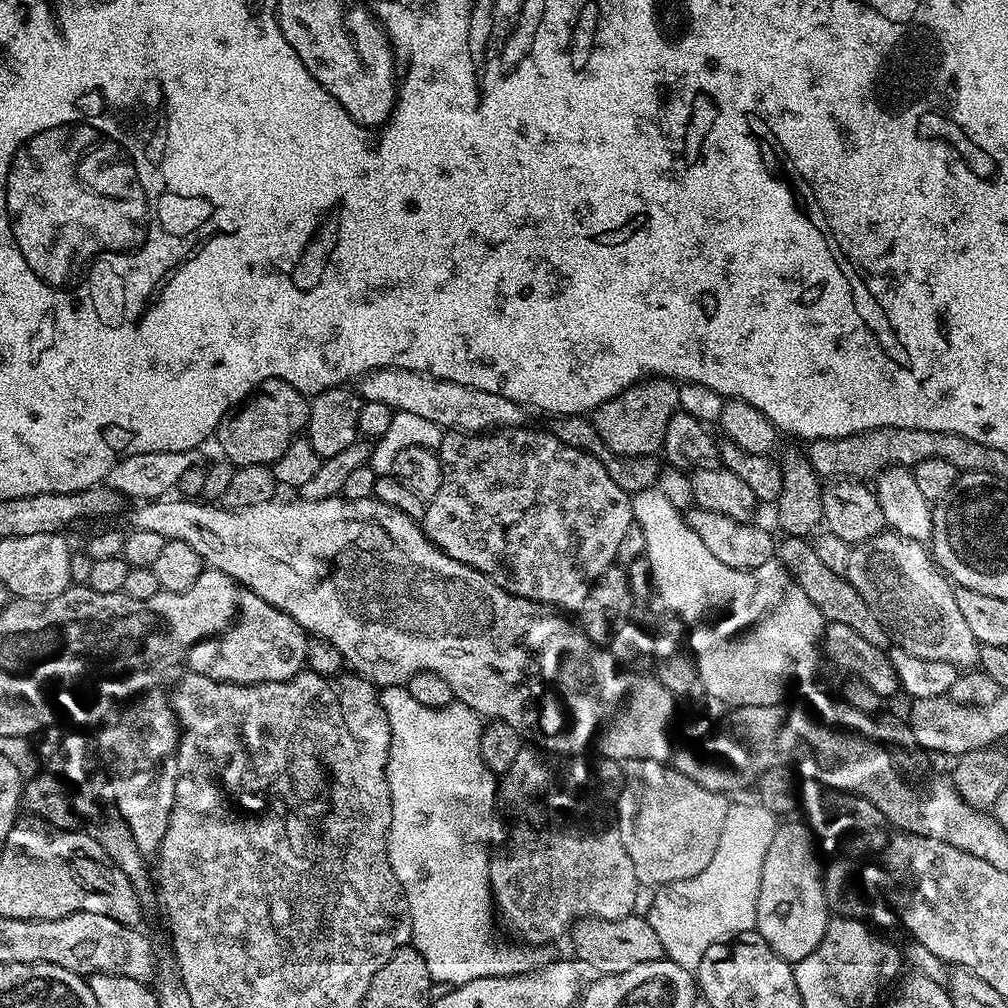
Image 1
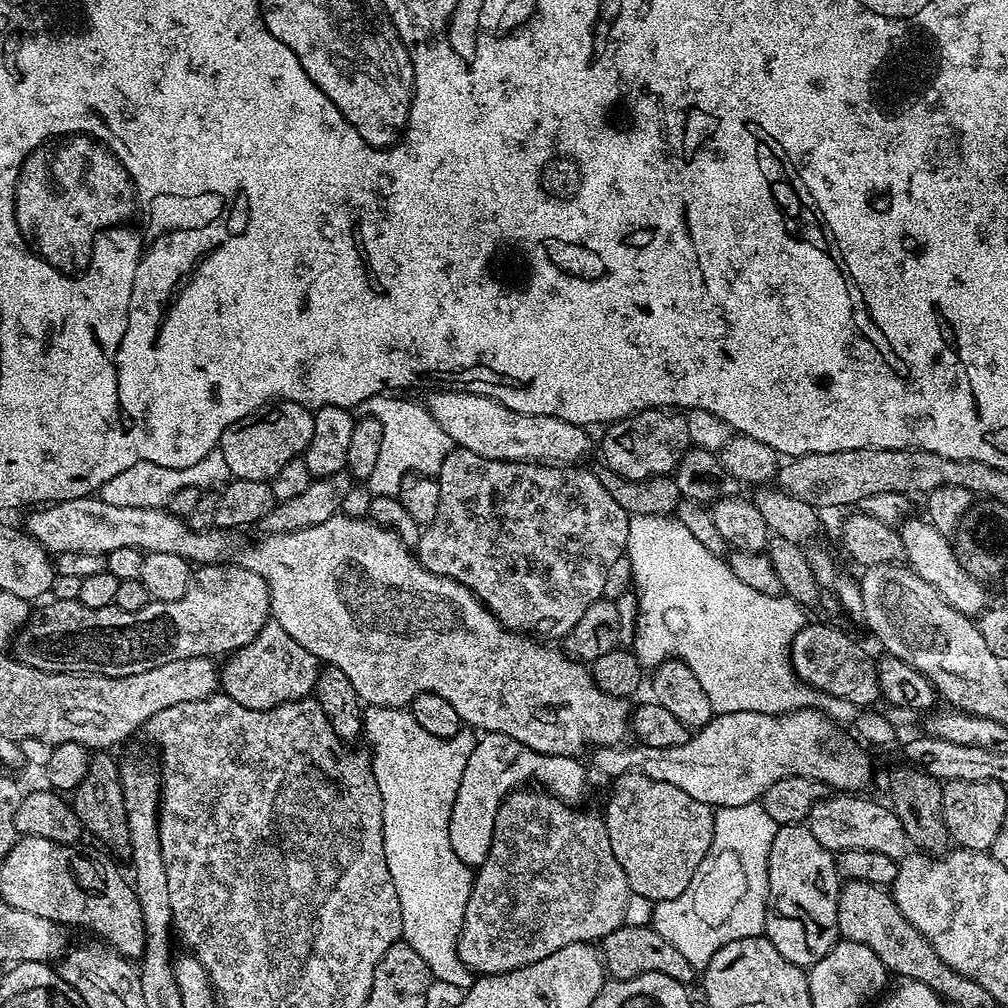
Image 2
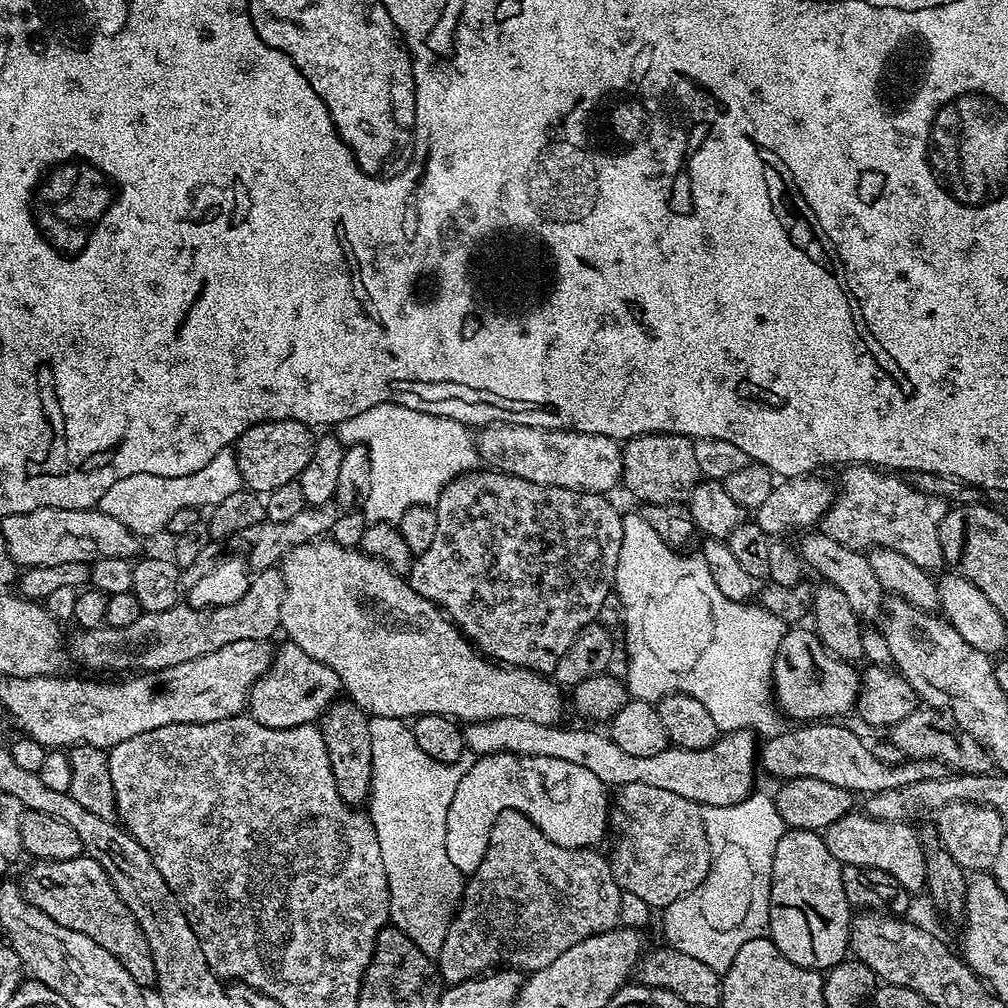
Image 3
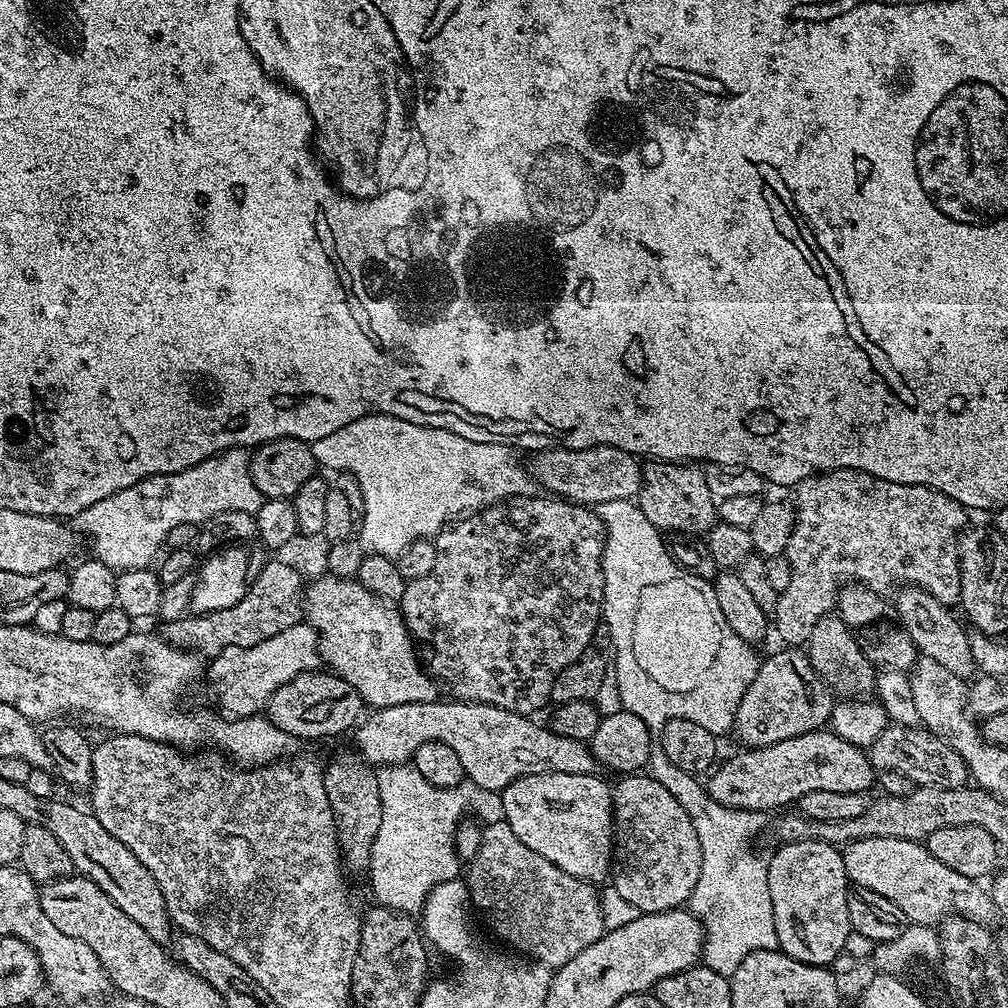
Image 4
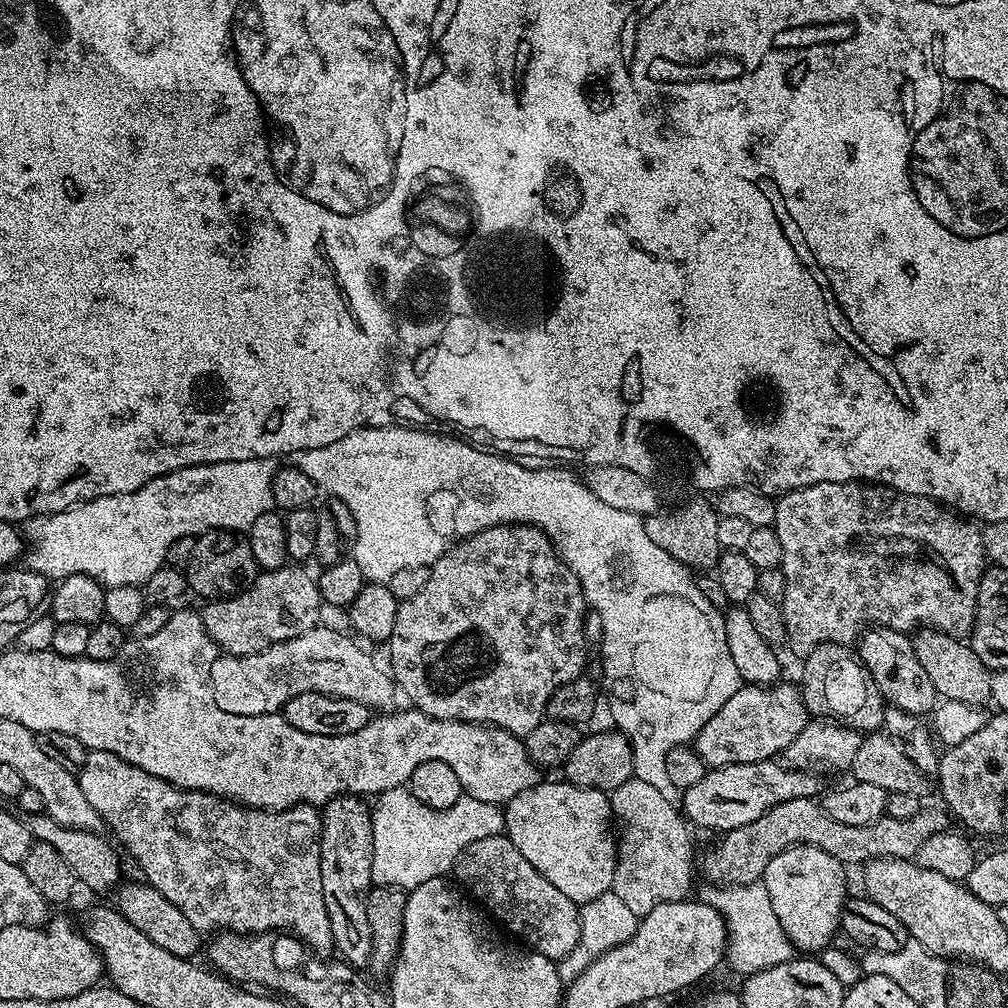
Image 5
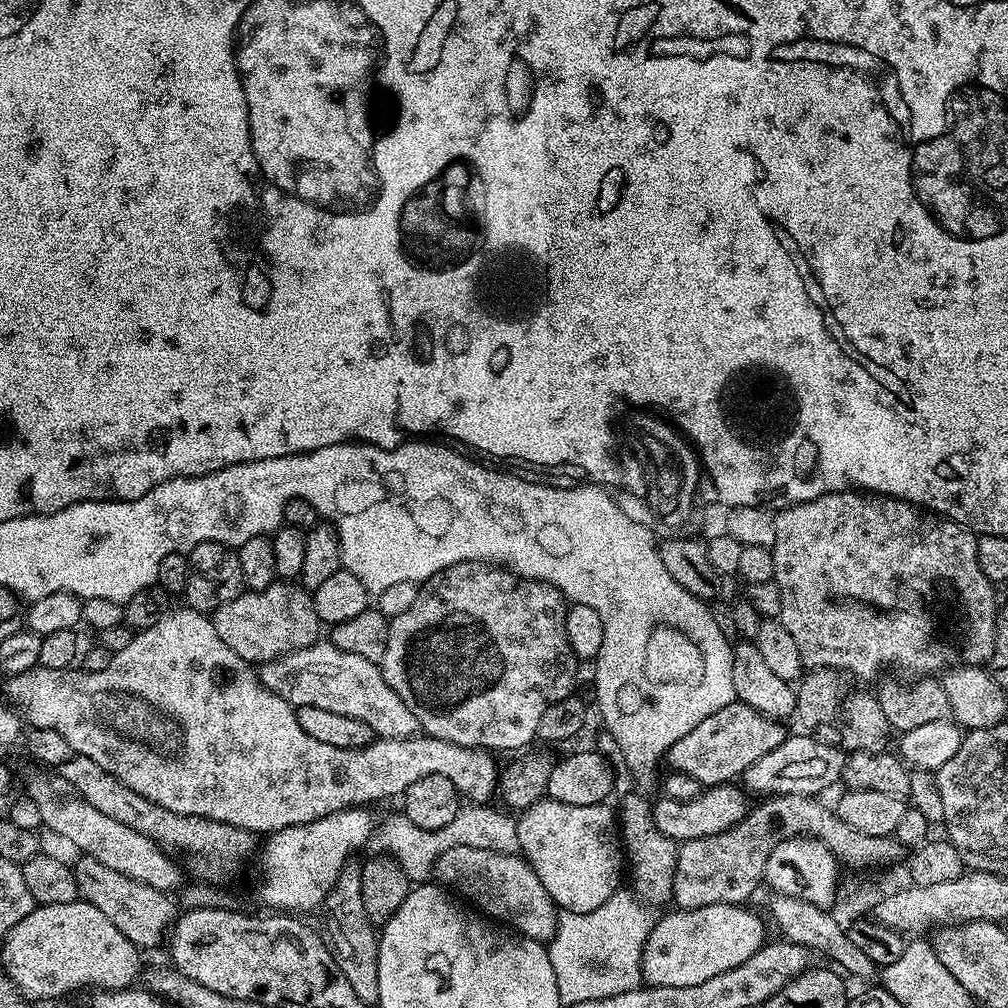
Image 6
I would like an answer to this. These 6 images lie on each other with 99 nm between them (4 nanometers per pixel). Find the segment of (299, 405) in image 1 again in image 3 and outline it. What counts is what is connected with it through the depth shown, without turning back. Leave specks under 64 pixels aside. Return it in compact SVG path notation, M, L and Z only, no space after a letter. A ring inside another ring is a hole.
M263 420L260 423L249 423L248 429L237 438L234 445L240 483L247 491L267 494L278 490L278 486L286 486L291 480L299 480L302 470L310 462L310 454L314 454L317 437L312 436L313 429L297 420Z

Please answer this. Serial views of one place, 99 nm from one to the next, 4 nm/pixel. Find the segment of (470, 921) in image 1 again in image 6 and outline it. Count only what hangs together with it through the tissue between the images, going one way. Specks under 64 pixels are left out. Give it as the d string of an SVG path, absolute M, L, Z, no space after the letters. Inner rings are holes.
M464 806L459 814L446 826L431 832L422 830L410 822L410 818L403 814L388 816L384 821L379 821L374 832L375 843L380 843L379 851L383 855L391 856L397 860L409 880L413 882L424 882L433 875L436 859L446 850L454 846L474 846L478 850L494 850L495 852L506 852L516 854L520 852L518 830L516 820L508 817L505 811L492 808L493 806Z

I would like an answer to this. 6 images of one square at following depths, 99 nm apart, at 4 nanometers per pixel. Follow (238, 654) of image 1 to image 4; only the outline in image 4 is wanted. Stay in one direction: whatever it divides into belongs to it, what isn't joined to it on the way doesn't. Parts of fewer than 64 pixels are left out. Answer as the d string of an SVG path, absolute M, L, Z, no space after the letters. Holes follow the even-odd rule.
M313 670L298 674L293 680L286 682L286 686L278 689L268 699L266 705L267 720L274 726L278 726L278 730L290 734L300 742L303 740L320 740L323 736L340 736L343 732L348 731L351 733L361 723L365 712L366 705L358 694L358 690L354 690L354 686L350 686L350 682L346 682L341 676L328 670Z

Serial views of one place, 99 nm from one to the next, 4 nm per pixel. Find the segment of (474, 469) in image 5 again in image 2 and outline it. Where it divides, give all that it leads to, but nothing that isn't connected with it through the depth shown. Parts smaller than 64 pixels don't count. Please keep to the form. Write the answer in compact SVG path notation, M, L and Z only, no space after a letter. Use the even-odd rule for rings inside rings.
M400 394L371 396L362 406L363 415L374 416L382 422L382 450L374 465L374 474L366 481L366 487L373 496L396 496L400 484L409 474L435 477L439 473L446 454L452 451L452 439L434 422L423 403L403 400ZM642 514L641 516L633 515L628 521L628 546L626 549L626 564L632 567L632 584L637 596L638 614L637 628L634 634L631 651L636 653L637 660L645 669L651 670L656 668L663 660L671 660L673 658L686 662L686 666L690 666L690 670L694 670L694 678L698 678L698 682L702 685L702 690L706 690L706 698L710 698L710 706L713 713L722 712L741 712L742 710L750 710L758 714L774 714L780 716L783 712L796 712L799 708L817 707L821 710L827 710L829 713L836 714L839 708L842 708L842 702L836 696L827 696L826 693L820 692L816 688L810 688L807 684L802 683L796 676L796 671L792 668L792 643L798 634L798 630L804 627L806 617L804 617L805 609L797 604L791 596L777 594L762 594L762 590L754 590L754 586L746 586L746 582L742 582L742 578L738 578L728 567L727 563L721 557L713 554L710 550L706 550L706 546L702 546L702 542L698 542L698 538L694 538L694 534L690 534L690 530L686 530L686 526L682 526L682 522L673 518L671 515L652 515Z

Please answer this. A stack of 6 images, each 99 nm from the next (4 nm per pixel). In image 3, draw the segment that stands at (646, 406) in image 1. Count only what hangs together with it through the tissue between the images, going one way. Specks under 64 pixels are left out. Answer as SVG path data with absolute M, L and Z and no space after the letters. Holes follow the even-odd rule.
M651 432L635 436L623 445L624 463L622 488L643 504L679 504L687 501L702 477L698 458L694 458L694 443L687 436L676 432Z

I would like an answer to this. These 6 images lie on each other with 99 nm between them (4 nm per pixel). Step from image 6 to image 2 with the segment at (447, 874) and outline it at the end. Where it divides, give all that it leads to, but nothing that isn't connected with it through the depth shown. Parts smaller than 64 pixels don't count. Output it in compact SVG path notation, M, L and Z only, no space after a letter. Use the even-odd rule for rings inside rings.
M517 790L510 793L502 802L502 806L494 818L494 834L490 842L488 857L475 873L470 902L466 902L466 914L462 922L460 937L456 943L456 949L462 962L473 974L493 976L510 970L518 970L522 966L542 962L542 958L550 958L550 954L554 954L554 950L562 950L562 946L598 942L606 934L613 933L614 930L623 927L628 918L626 912L630 902L632 902L632 895L625 871L622 870L622 866L618 866L618 858L614 858L614 850L610 850L610 834L604 825L603 815L596 813L595 816L592 812L581 810L577 814L576 820L580 820L580 826L574 826L574 832L572 832L570 826L564 826L564 801L543 790Z

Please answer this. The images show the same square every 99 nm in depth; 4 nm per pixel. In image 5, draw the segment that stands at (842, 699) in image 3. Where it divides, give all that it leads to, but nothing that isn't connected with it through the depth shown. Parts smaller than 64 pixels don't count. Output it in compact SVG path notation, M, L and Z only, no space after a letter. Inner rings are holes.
M777 682L762 686L745 683L702 726L696 735L694 747L708 768L721 768L727 764L762 762L779 757L802 734L808 725L810 713L804 704L804 693L792 684Z

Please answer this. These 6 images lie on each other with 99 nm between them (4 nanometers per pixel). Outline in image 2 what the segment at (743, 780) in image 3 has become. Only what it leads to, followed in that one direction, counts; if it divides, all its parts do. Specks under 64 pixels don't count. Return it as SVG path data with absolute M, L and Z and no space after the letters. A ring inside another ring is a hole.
M813 706L810 708L799 708L796 712L783 712L780 716L774 714L758 714L750 710L742 710L741 712L722 712L713 715L712 721L706 726L693 731L688 742L682 746L669 747L653 747L643 743L637 743L637 748L628 748L629 746L617 746L614 748L598 748L591 753L592 760L596 763L596 768L602 775L607 778L615 778L626 774L627 772L641 772L646 774L646 778L657 780L658 782L670 782L670 786L678 786L678 790L682 790L685 794L690 794L690 798L698 798L698 802L706 802L713 808L725 808L726 806L746 806L747 804L755 804L766 794L766 790L770 790L770 786L774 786L774 782L778 782L782 778L790 778L791 776L805 776L806 778L814 778L818 782L828 785L829 789L835 790L840 794L856 794L864 788L872 780L872 760L864 753L865 745L857 742L853 737L847 736L838 725L832 720L831 715L825 714L821 709Z

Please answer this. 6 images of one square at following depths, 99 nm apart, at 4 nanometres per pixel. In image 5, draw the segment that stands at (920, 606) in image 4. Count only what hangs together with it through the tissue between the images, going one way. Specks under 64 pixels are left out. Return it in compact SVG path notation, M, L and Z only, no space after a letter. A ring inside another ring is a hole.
M924 626L912 636L912 645L914 654L918 654L918 662L922 662L922 670L926 670L930 682L934 682L937 697L977 706L987 705L991 701L992 672L984 665L982 658L974 654L971 643L955 636L947 636L937 628Z

